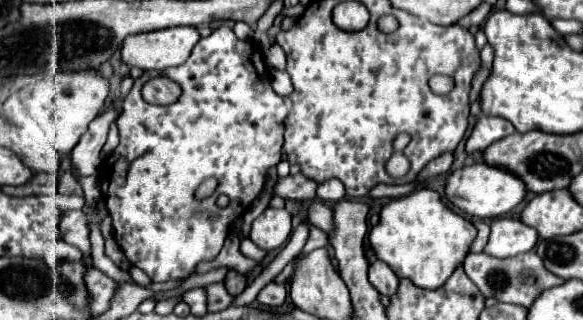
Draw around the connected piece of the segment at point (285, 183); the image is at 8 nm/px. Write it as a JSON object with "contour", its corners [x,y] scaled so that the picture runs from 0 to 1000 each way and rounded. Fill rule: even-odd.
{"contour":[[[520,544],[479,556],[468,588],[468,613],[482,613],[489,625],[537,625],[540,600],[544,569],[523,556]]]}

